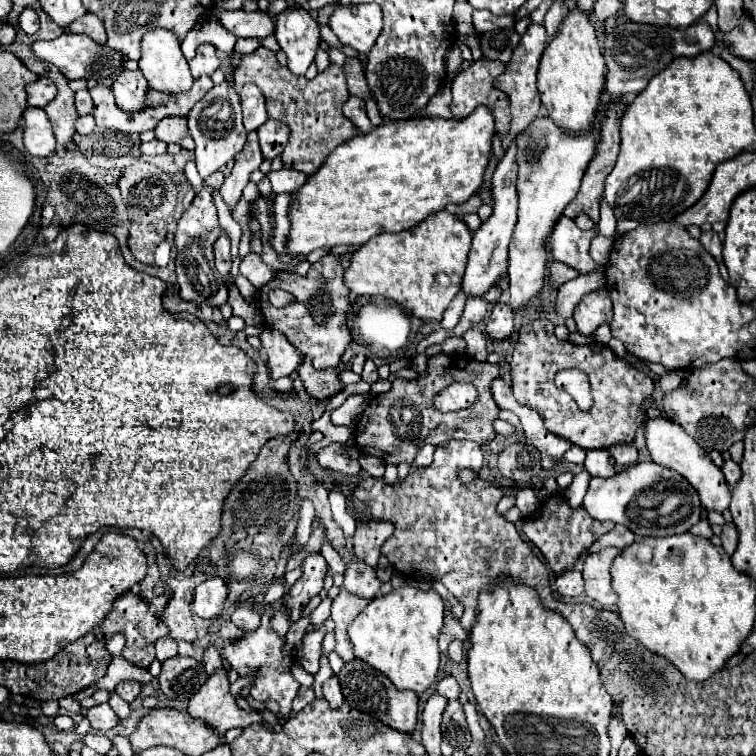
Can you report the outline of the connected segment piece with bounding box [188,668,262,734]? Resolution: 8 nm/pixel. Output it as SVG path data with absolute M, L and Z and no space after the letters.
M218 668L188 700L188 714L202 718L220 734L230 728L246 728L254 722L262 722L256 712L244 712L242 708L238 708L230 692L226 668Z

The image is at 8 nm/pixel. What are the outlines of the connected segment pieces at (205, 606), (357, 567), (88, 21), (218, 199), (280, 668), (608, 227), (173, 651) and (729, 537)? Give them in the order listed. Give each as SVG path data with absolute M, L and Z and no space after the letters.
M214 576L214 578L210 578L208 582L202 582L196 588L196 592L194 592L194 612L200 618L216 620L224 610L226 596L228 596L226 582L222 578Z
M354 558L346 564L342 588L346 588L348 592L352 592L360 598L374 598L376 592L380 590L380 586L382 586L382 582L378 580L376 570L370 568L366 562Z
M84 14L82 18L74 20L70 26L68 26L70 32L76 32L76 34L86 34L90 36L94 42L98 44L106 44L106 30L104 30L104 24L102 20L98 20L98 16L94 14Z
M215 190L213 193L213 200L215 206L218 210L218 221L223 231L230 238L231 242L231 256L232 261L238 256L239 243L242 236L242 229L240 224L238 224L231 215L231 212L222 197L219 194L218 190Z
M266 608L262 612L262 624L258 630L254 632L244 632L242 638L234 640L234 642L228 642L222 650L222 656L228 660L228 664L232 666L232 670L236 670L240 676L248 676L252 674L254 670L258 670L256 678L254 678L254 684L252 684L252 690L250 690L250 696L258 702L266 702L266 700L276 700L278 706L280 706L280 714L288 716L290 710L292 710L292 700L300 688L300 684L292 678L290 674L290 666L294 664L292 656L282 656L282 648L284 648L284 638L280 638L272 628L270 628L270 618L272 618L272 612L270 608Z
M602 196L600 200L600 222L598 222L598 232L606 238L614 238L616 236L616 218L614 212L610 208L610 204L606 204L606 198Z
M166 636L166 638L160 638L156 642L156 658L160 662L164 662L164 658L170 658L170 656L176 656L178 654L178 644L174 638Z
M732 522L722 526L722 536L720 538L722 538L722 548L726 550L726 554L734 554L736 546L738 546L738 530Z

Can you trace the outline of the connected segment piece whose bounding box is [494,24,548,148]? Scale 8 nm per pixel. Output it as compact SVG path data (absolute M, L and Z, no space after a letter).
M530 24L526 34L522 36L520 44L516 46L510 62L506 64L506 70L494 80L494 86L498 90L502 90L504 94L508 94L510 98L510 108L512 108L512 126L510 132L506 136L502 136L502 144L508 148L508 142L512 142L516 138L518 132L522 132L522 128L526 128L526 124L530 124L540 110L540 94L536 88L536 74L538 74L538 64L542 58L542 52L546 48L546 30L542 24Z

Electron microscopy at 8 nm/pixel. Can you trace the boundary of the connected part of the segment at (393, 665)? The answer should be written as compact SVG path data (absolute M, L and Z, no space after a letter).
M404 586L392 590L386 596L374 598L348 628L354 656L388 676L398 690L412 690L422 694L436 680L440 662L438 636L442 628L442 616L442 598L434 590L424 592L420 588Z

